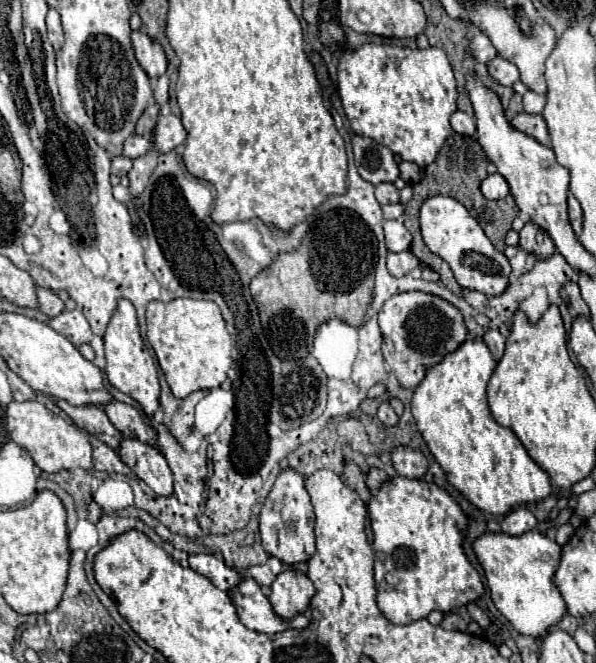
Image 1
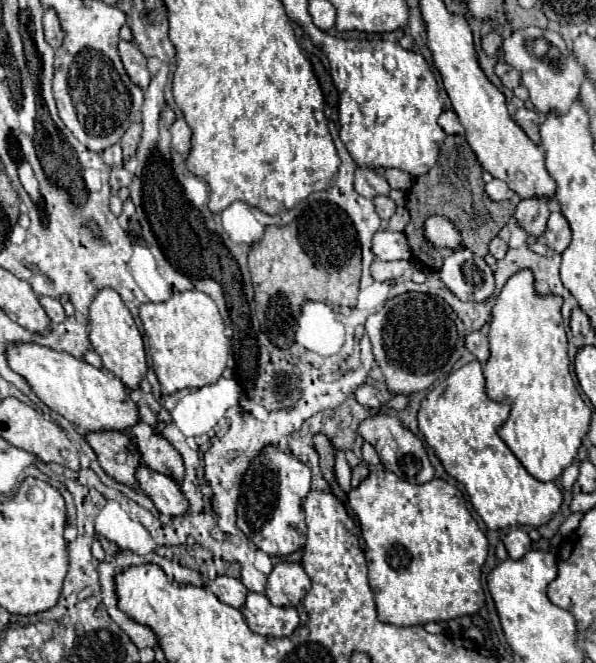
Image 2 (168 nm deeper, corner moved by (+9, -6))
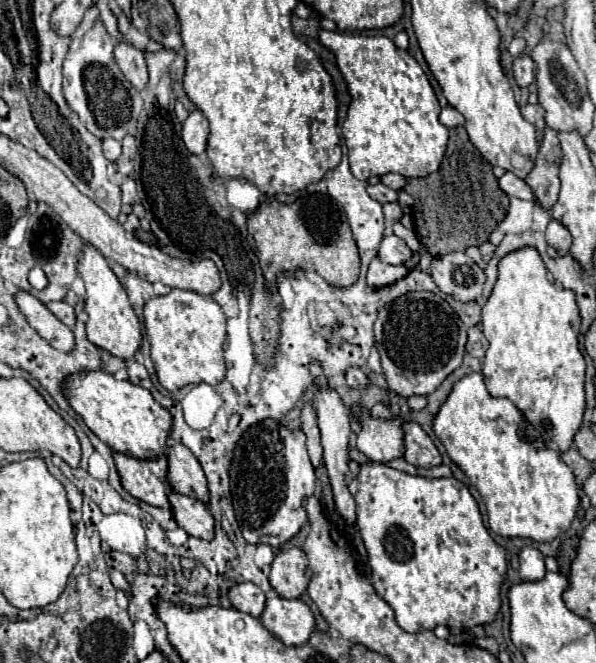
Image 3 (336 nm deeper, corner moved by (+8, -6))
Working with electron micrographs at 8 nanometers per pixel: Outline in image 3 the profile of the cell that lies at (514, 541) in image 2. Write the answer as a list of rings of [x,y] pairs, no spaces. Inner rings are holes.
[[[524,547],[520,551],[520,577],[522,581],[542,581],[546,575],[544,555],[534,547]]]

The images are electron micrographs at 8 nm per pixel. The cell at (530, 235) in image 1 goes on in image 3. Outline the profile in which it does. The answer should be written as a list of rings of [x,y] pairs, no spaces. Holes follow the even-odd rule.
[[[546,127],[544,139],[540,143],[540,151],[536,155],[534,169],[526,177],[526,181],[530,183],[534,191],[534,197],[546,209],[550,209],[554,205],[554,199],[558,199],[560,163],[562,163],[562,151],[560,151],[560,141],[558,141],[558,131]]]

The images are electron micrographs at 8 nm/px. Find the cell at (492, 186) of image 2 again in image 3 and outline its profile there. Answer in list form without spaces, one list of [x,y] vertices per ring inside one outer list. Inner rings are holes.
[[[506,171],[502,177],[500,177],[500,187],[502,191],[508,195],[508,197],[518,197],[518,199],[534,199],[534,193],[532,189],[528,187],[528,183],[520,177],[516,177],[514,173]]]

